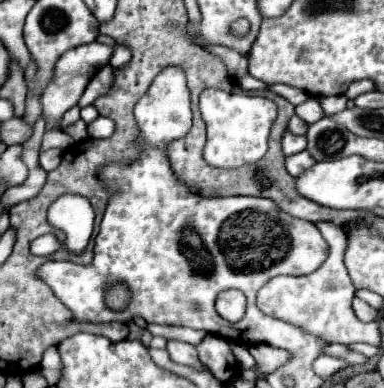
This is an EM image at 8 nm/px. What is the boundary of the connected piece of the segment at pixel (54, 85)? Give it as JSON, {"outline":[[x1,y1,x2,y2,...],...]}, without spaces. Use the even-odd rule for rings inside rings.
{"outline":[[91,42,91,44,83,44,83,46,77,46,77,48,69,50,69,52,65,52,57,60,57,64,53,68,53,80,49,80,47,88,41,94,41,118,45,120,45,130,47,132,59,130,63,114,79,102,79,98,81,98,85,86,89,84,89,80,93,78,93,74,101,66,105,66,109,62,111,52,113,52,111,46,99,44,99,42]]}

